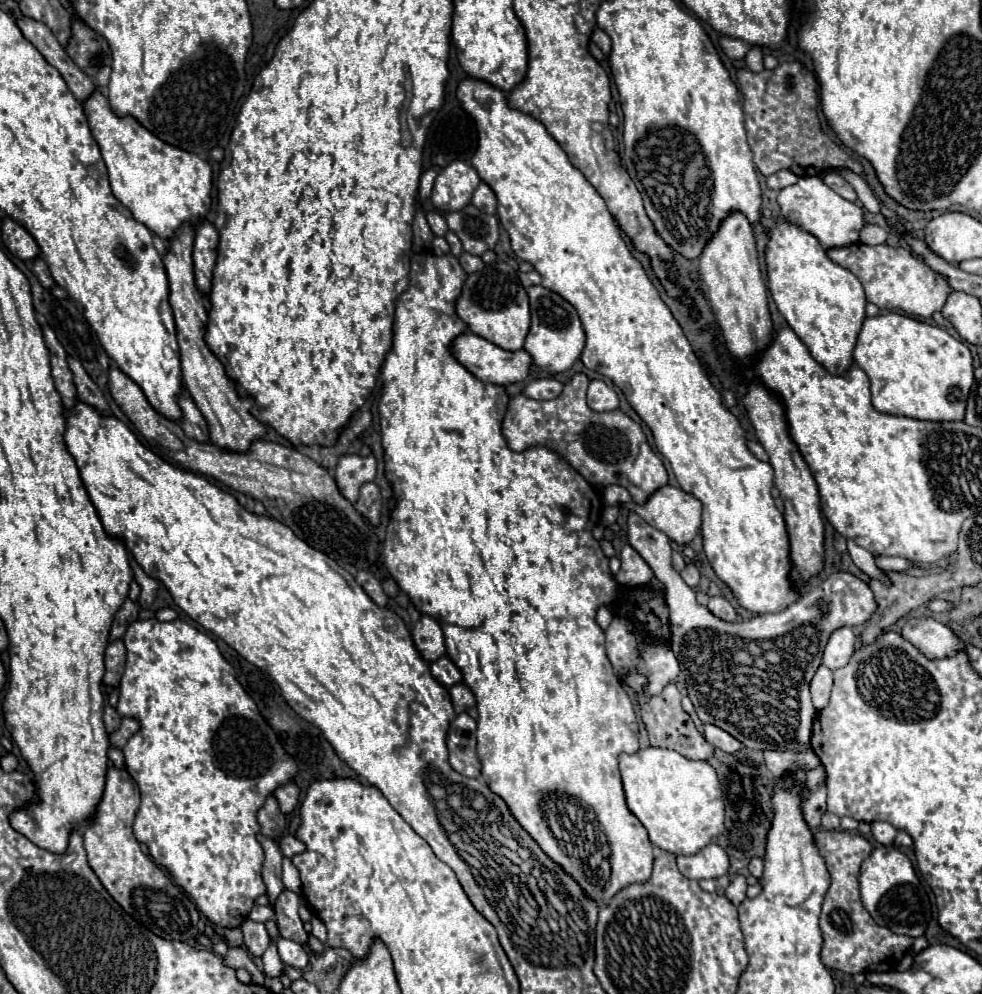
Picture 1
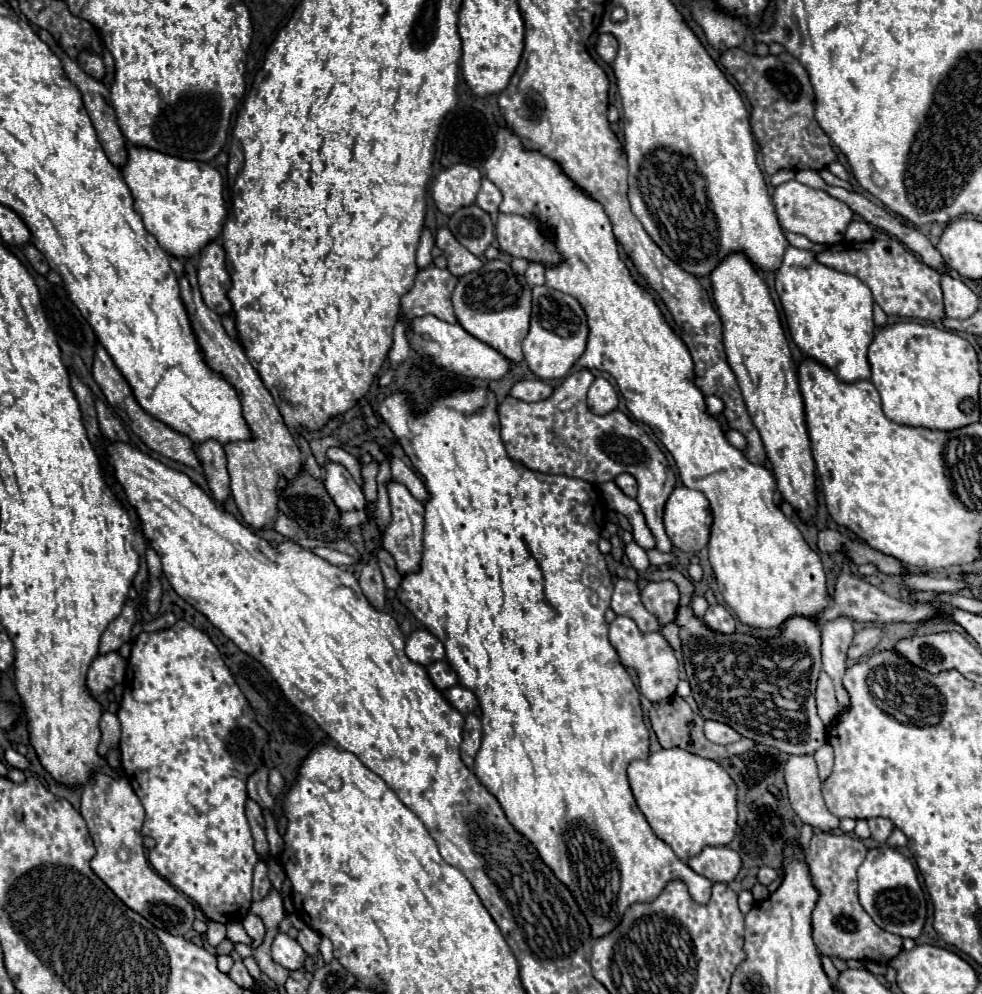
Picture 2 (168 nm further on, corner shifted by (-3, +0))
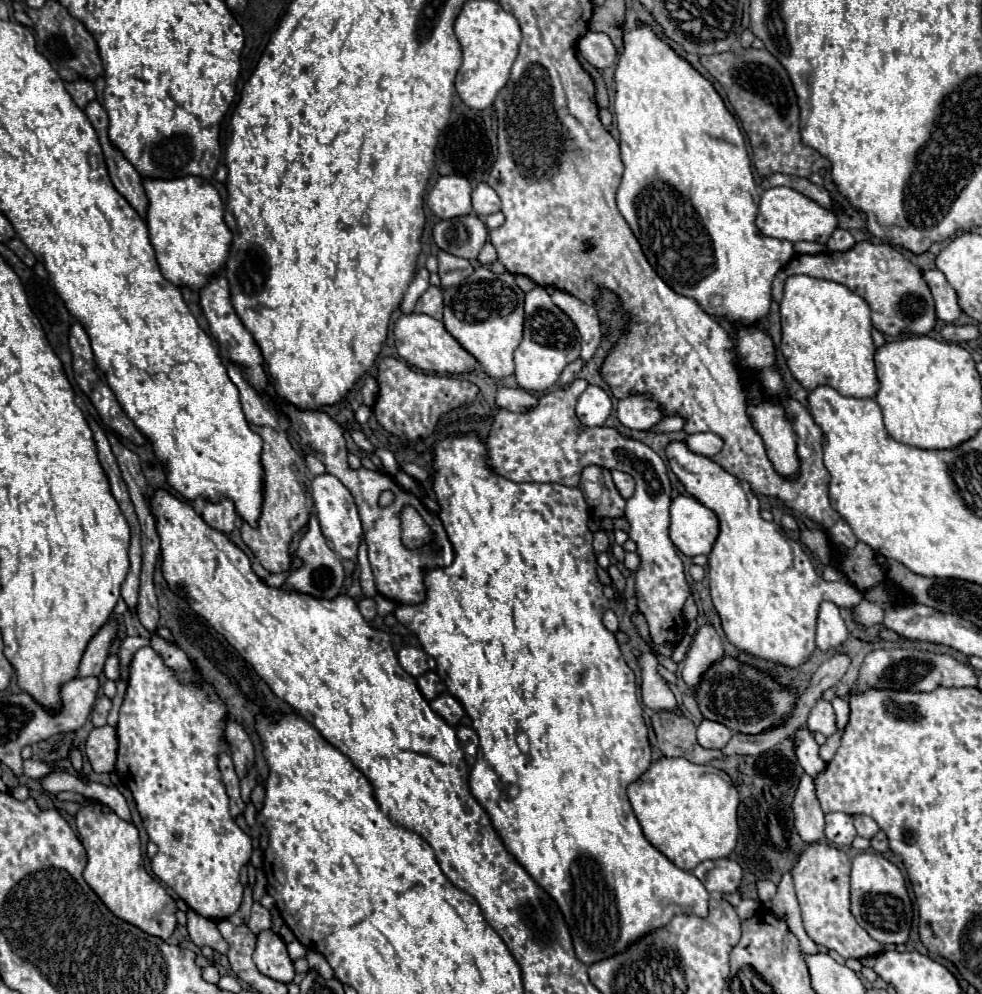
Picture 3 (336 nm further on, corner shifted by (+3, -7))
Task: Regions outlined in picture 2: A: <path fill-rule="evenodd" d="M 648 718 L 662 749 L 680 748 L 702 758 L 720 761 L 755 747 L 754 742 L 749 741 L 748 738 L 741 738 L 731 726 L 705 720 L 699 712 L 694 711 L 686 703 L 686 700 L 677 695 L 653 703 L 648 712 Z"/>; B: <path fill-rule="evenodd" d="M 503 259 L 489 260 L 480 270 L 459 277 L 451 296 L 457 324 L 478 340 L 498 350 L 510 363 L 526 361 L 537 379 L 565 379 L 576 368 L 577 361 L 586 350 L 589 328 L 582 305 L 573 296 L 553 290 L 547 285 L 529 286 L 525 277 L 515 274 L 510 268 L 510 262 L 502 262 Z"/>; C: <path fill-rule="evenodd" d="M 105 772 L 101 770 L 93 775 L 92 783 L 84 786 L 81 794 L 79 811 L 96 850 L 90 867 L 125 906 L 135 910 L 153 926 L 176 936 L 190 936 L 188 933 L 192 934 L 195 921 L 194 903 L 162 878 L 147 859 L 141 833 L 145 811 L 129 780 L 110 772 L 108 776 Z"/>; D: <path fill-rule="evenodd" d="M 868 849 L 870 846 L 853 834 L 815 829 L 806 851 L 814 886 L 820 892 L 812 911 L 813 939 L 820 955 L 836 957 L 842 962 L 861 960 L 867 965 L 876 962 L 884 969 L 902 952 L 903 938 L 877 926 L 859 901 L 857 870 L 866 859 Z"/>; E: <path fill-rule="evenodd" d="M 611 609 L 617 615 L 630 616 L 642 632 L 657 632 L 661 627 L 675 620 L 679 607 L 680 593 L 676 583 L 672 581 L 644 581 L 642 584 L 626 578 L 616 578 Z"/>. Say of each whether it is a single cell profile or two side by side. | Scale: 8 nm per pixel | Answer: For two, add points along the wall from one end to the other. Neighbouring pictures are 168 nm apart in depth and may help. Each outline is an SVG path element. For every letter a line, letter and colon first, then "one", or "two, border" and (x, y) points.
A: two, border (705, 720), (702, 729), (703, 733), (714, 743), (727, 744), (741, 739)
B: two, border (531, 287), (528, 330), (521, 341), (522, 354), (525, 360)
C: one
D: one
E: two, border (641, 584), (638, 593), (639, 600), (657, 617), (660, 627)

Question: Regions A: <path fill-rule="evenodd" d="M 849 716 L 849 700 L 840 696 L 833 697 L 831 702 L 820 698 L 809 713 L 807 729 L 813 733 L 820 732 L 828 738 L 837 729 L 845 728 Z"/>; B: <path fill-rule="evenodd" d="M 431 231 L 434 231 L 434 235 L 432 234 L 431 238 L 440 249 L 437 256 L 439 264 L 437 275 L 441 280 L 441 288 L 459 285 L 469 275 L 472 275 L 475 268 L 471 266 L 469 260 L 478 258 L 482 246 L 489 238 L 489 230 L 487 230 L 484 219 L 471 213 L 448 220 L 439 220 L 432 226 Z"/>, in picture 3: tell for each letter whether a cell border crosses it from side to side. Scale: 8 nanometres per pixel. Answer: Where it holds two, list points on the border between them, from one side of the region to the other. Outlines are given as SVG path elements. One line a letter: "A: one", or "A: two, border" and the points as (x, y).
A: two, border (831, 701), (835, 715), (837, 728)
B: two, border (440, 251), (445, 251), (451, 255), (468, 260)

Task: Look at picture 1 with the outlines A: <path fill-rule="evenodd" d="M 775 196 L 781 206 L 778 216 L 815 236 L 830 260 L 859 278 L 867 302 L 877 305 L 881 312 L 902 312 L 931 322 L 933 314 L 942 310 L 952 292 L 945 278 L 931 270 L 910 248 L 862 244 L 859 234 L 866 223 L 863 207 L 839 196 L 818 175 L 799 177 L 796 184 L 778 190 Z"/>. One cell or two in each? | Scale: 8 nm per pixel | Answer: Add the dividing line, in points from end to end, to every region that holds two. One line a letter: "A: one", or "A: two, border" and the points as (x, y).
A: two, border (858, 241), (847, 245), (829, 247), (825, 250)

